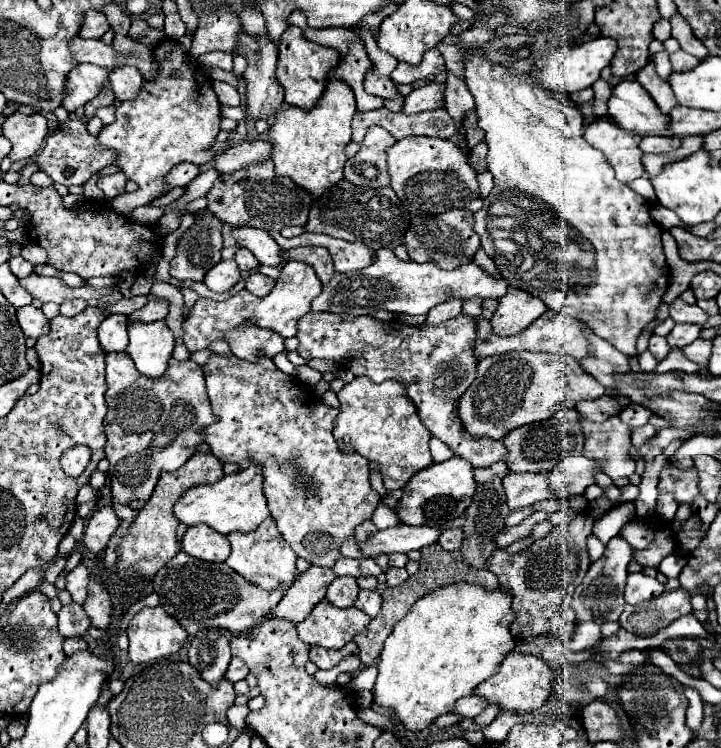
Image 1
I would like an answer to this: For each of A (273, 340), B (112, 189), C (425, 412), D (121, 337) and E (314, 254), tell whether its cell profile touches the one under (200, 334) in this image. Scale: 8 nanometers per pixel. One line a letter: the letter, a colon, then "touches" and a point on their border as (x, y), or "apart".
A: touches (257, 326)
B: apart
C: touches (299, 320)
D: apart
E: touches (309, 266)

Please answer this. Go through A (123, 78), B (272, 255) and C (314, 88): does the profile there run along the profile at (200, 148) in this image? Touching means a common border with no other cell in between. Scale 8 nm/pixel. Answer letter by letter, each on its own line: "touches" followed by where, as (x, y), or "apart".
A: touches (136, 94)
B: apart
C: apart

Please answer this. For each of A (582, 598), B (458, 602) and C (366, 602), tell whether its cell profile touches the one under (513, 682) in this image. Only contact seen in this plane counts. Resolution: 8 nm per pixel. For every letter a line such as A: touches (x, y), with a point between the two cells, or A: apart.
A: apart
B: touches (492, 674)
C: apart

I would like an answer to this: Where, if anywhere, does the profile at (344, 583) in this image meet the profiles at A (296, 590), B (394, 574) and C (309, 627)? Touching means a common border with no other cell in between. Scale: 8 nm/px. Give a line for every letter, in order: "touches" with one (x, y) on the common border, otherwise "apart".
A: touches (329, 584)
B: apart
C: touches (337, 606)

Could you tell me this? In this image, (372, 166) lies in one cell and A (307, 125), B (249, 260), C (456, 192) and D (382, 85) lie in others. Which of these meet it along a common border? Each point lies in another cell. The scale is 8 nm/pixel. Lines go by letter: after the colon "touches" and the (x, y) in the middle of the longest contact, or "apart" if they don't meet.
A: touches (343, 168)
B: apart
C: touches (387, 162)
D: apart

